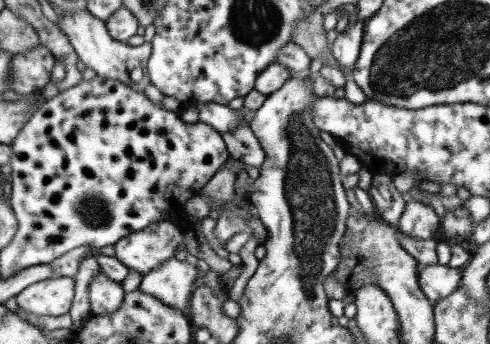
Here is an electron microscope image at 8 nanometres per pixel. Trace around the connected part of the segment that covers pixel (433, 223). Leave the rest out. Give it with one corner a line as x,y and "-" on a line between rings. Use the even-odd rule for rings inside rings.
408,201
398,222
398,227
406,236
426,240
433,238
440,224
441,218
430,205

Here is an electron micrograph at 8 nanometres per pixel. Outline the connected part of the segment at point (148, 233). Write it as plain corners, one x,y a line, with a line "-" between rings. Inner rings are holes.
158,221
116,242
115,258
128,269
148,275
174,257
178,247
186,248
186,239
175,221

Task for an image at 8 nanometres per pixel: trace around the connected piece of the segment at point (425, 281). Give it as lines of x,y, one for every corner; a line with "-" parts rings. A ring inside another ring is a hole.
440,264
428,266
418,272
418,286
430,303
438,303
448,299
452,292
460,286
463,268
440,266

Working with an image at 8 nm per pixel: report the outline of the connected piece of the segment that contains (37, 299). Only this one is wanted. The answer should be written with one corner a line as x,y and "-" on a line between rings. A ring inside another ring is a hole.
62,276
30,284
16,296
16,302
25,313
58,317
70,311
74,296
74,278

